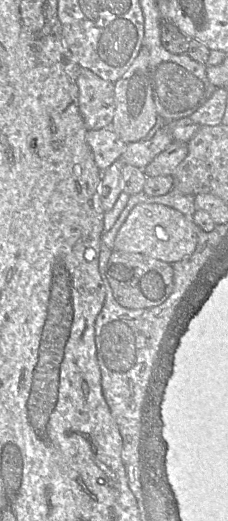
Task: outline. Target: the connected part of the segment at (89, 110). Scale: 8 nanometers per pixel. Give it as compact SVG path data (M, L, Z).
M79 68L77 86L79 110L87 130L110 128L115 111L114 83Z

